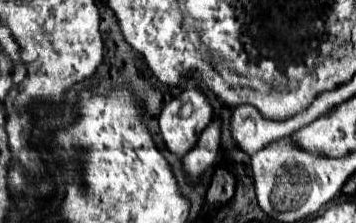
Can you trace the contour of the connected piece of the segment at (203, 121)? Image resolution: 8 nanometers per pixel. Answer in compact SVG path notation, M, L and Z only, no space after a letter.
M189 79L187 89L167 103L159 115L159 131L165 147L185 157L193 145L197 145L197 137L211 121L211 105L203 93L195 89L195 81Z

